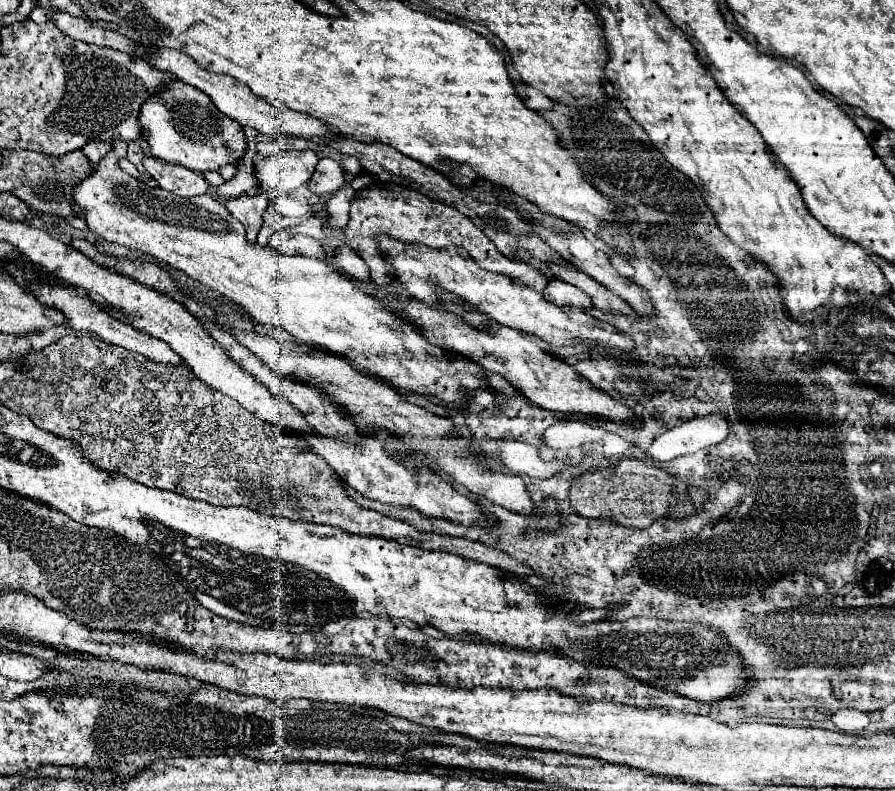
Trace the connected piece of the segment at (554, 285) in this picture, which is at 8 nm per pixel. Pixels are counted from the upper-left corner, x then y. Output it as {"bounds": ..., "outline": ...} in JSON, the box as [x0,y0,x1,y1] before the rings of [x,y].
{"bounds":[544,279,592,307],"outline":[[[550,279],[548,281],[544,297],[548,301],[556,303],[556,305],[576,305],[576,307],[590,307],[592,305],[590,297],[582,289],[578,289],[574,285],[568,285],[560,279]]]}

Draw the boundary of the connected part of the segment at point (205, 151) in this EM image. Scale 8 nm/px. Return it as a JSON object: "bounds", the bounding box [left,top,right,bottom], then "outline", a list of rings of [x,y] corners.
{"bounds":[138,81,246,173],"outline":[[[182,81],[162,83],[152,99],[142,105],[138,121],[156,159],[182,165],[196,173],[218,171],[226,163],[238,163],[246,149],[242,125],[222,115],[202,91]]]}

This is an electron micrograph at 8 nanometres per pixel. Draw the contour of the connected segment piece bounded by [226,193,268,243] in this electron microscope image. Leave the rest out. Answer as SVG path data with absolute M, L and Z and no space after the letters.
M264 193L254 197L240 195L236 199L226 201L226 209L246 227L246 237L250 239L250 243L256 241L256 235L262 229L266 207L268 207L268 199Z

